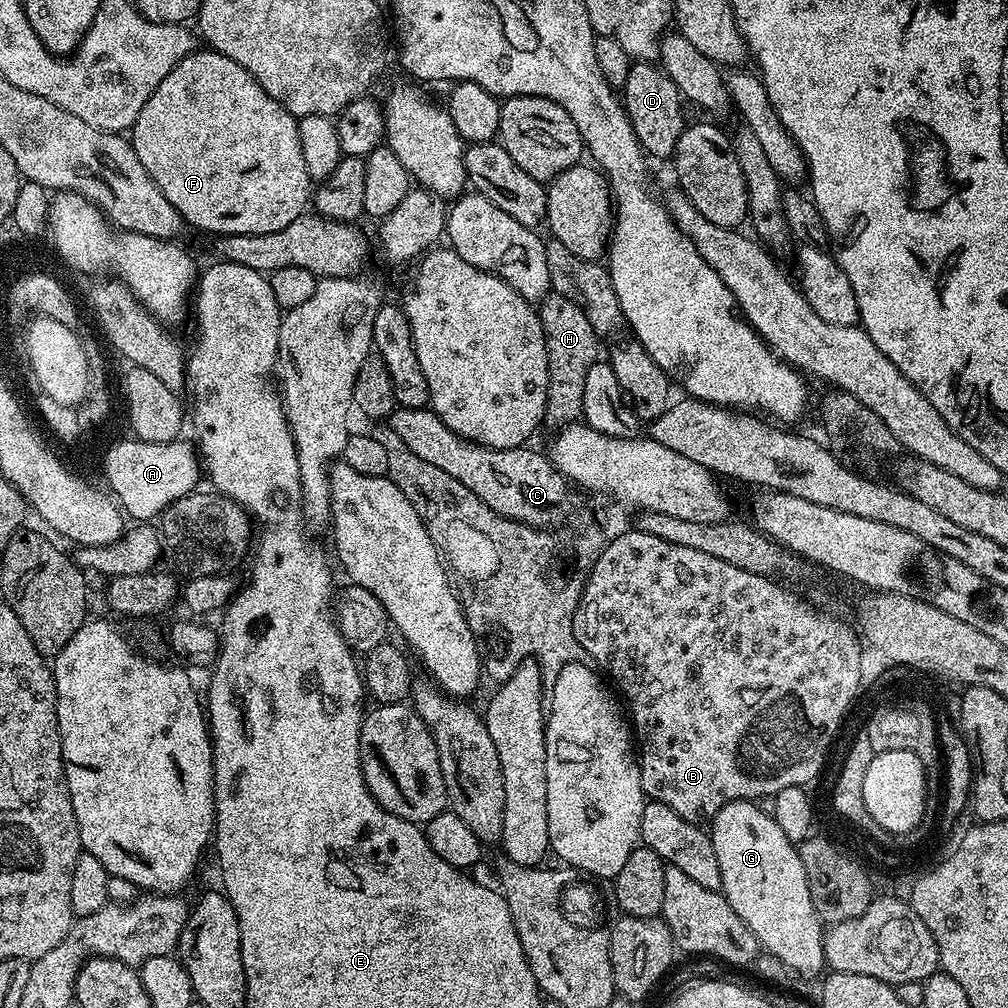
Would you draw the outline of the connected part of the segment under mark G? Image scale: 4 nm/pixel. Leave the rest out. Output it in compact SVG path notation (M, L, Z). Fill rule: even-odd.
M735 800L722 806L722 810L718 810L718 814L710 821L714 854L718 857L718 870L722 870L720 891L730 902L734 914L738 914L742 922L746 922L763 951L774 954L774 958L784 963L785 969L792 971L793 968L804 976L812 976L819 968L825 967L825 929L810 898L810 886L797 845L792 844L786 834L782 834L771 811L764 809L763 812L760 807L759 803L750 800Z

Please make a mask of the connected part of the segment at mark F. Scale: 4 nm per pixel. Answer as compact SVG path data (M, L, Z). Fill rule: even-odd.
M193 50L186 58L182 58L182 62L178 62L178 66L174 66L174 70L170 70L170 74L166 74L166 78L162 78L162 82L158 82L158 90L154 90L154 94L150 94L146 106L142 106L142 114L138 114L138 118L132 123L130 129L134 154L138 154L138 162L142 162L142 166L146 166L146 174L150 174L150 178L154 178L158 190L162 190L162 194L166 194L170 206L174 206L174 210L178 210L185 225L192 227L193 224L194 227L201 228L204 232L212 232L211 234L215 234L217 237L269 234L276 230L282 230L299 216L305 215L307 208L304 207L307 204L309 207L310 197L314 192L314 181L306 170L306 158L302 158L300 125L297 117L290 115L277 100L270 98L270 94L266 94L266 90L262 90L260 83L245 68L238 66L238 62L234 62L234 58L226 58L226 54L221 52L200 51Z

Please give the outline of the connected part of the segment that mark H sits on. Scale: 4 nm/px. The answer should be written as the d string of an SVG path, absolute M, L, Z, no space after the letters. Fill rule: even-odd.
M549 294L538 304L548 355L548 389L544 424L552 427L552 430L575 424L583 417L586 374L590 366L598 363L599 356L596 355L600 352L599 346L596 345L598 337L594 326L590 326L590 318L586 318L586 314L571 295L560 295L564 296Z

